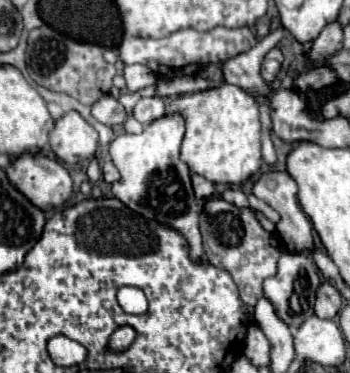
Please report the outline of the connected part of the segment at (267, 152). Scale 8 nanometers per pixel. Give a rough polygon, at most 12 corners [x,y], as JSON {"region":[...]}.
{"region":[[262,99],[262,157],[274,167],[276,151],[270,141],[268,101]]}

